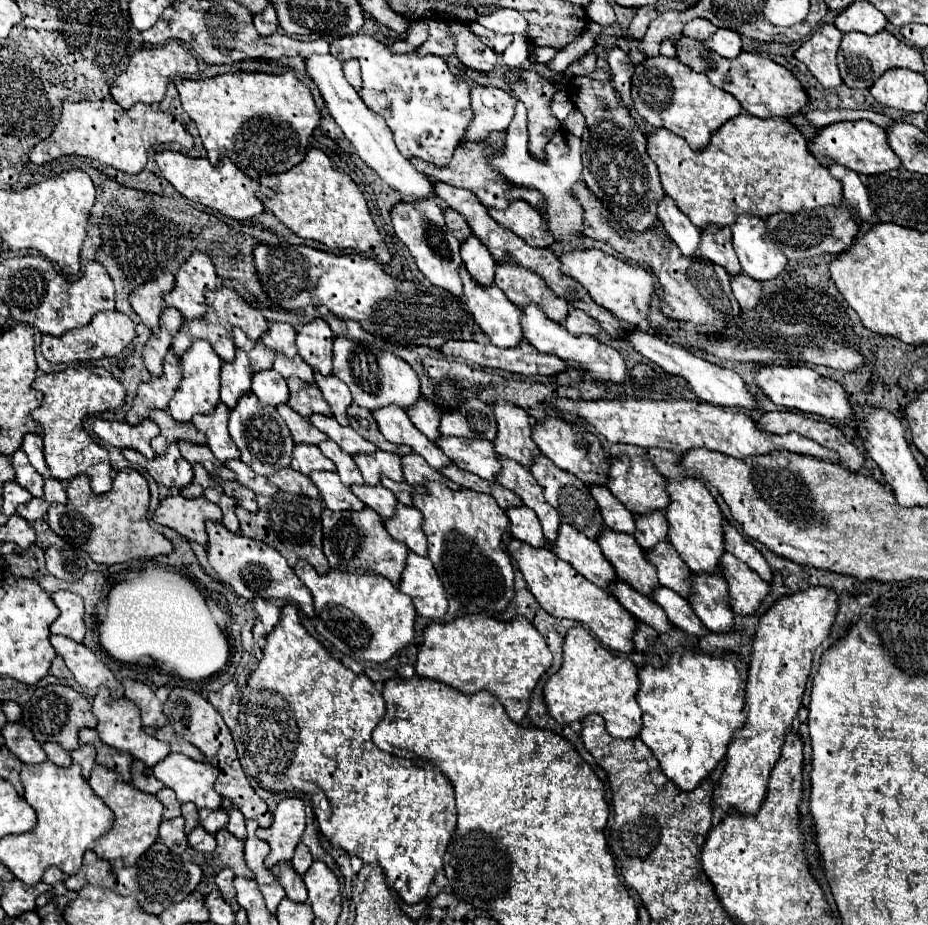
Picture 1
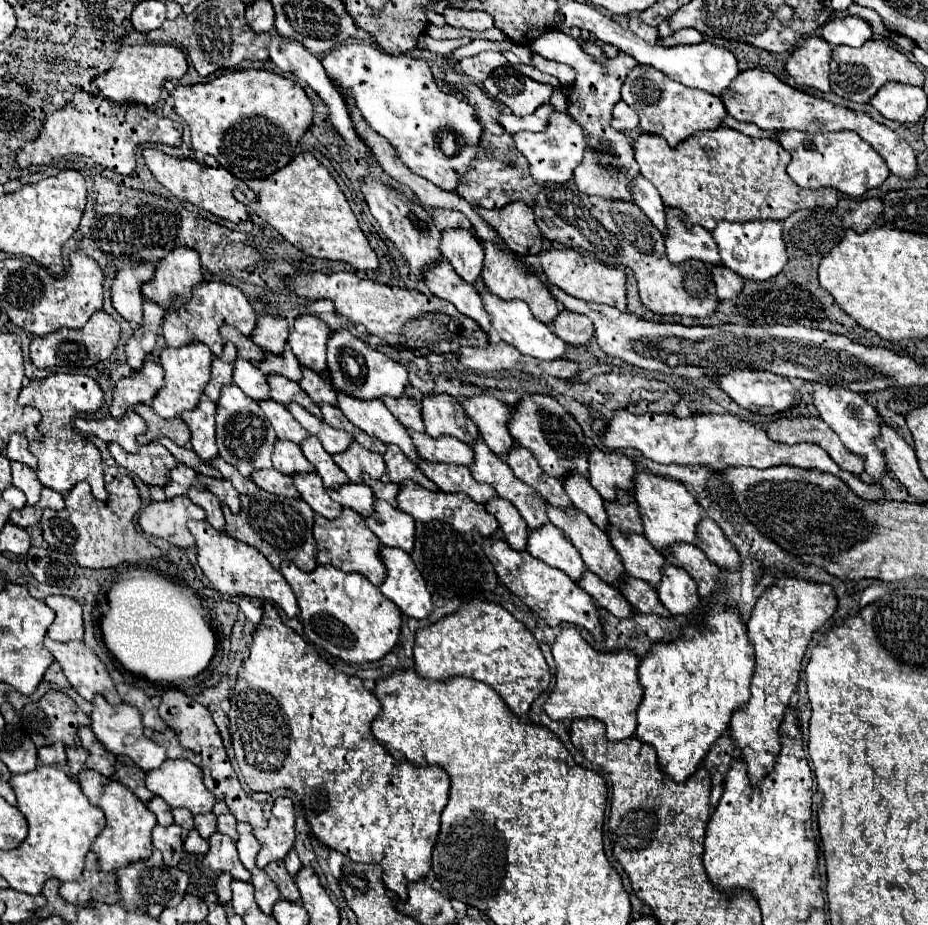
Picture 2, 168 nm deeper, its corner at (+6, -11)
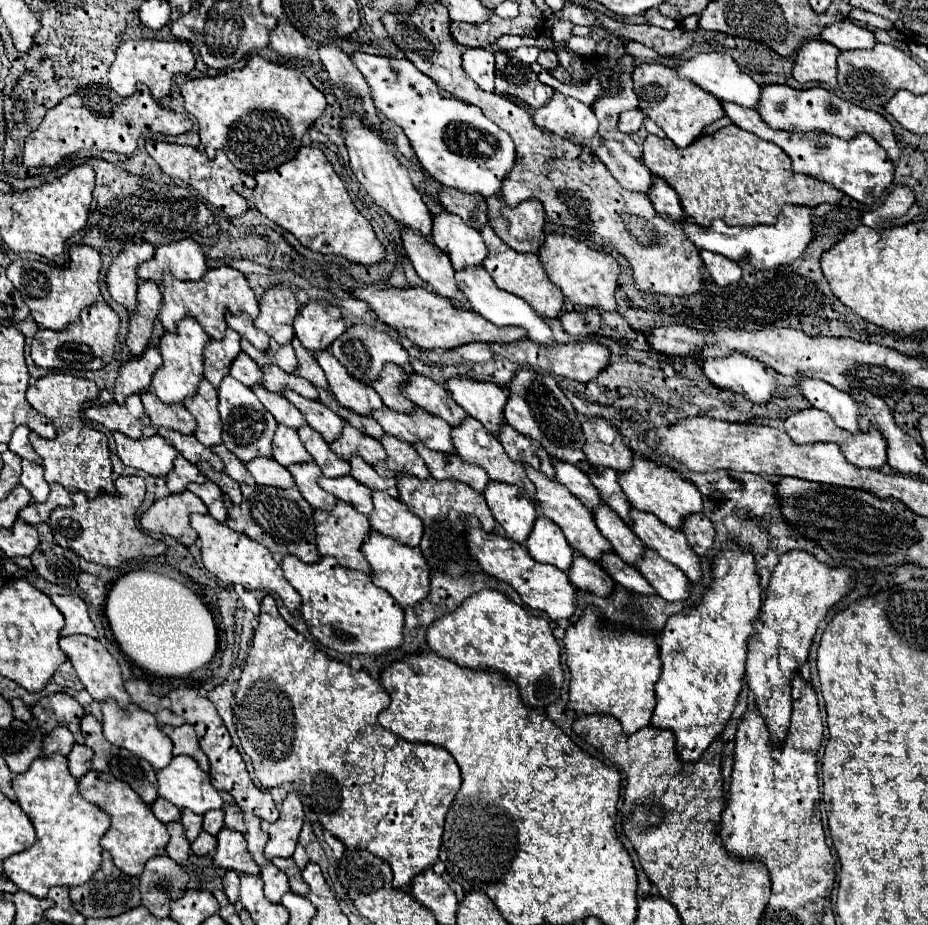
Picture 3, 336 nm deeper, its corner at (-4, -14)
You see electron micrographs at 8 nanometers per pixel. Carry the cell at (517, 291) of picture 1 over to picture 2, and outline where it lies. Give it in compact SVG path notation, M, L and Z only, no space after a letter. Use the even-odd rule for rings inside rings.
M486 243L484 253L486 253L486 259L484 259L484 269L482 269L482 281L492 295L500 297L502 301L516 301L516 299L526 301L530 311L546 325L550 325L558 317L560 307L558 307L556 299L548 293L548 289L542 285L542 281L536 275L520 269L520 267L524 267L524 263L518 255L506 251L502 247L496 247L494 243Z

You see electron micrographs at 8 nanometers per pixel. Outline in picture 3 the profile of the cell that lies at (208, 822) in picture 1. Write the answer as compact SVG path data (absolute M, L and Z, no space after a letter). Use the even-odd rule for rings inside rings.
M210 810L204 814L204 830L212 836L216 836L224 828L224 812L222 810Z

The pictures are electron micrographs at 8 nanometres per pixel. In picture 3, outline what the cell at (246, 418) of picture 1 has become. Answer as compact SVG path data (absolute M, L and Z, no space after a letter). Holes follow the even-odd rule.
M224 376L222 386L218 386L218 400L218 412L222 420L222 442L226 444L226 448L236 454L242 462L248 462L256 456L272 456L272 436L276 432L278 422L262 406L256 394L232 376Z

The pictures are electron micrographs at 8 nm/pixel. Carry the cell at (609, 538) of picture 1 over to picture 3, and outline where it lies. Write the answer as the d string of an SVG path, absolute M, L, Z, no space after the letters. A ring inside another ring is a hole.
M526 466L526 476L528 476L530 482L536 486L534 500L540 504L542 516L550 518L554 524L558 524L558 526L562 528L562 532L564 532L568 544L570 544L574 550L578 550L580 554L584 554L584 556L590 558L590 560L600 560L600 556L602 556L604 552L612 550L610 542L608 542L608 540L600 534L600 530L594 526L594 518L592 518L590 510L588 510L582 502L578 502L578 500L568 492L566 486L562 486L562 484L556 482L556 480L550 480L546 474L542 474L542 472L538 472L536 468L530 468L530 466Z

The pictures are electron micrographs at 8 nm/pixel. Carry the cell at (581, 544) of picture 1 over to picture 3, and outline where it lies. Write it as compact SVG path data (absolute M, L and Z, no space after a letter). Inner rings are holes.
M538 516L530 536L524 542L528 554L542 564L552 564L560 570L568 570L572 566L572 548L566 542L562 530L544 516Z

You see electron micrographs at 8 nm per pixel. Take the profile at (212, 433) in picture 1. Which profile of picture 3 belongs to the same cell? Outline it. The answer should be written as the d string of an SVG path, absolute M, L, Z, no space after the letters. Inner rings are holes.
M202 378L202 384L198 386L198 392L194 396L190 396L190 400L186 400L184 404L194 420L196 420L196 430L194 436L204 444L204 446L214 446L220 444L220 416L218 416L218 394L216 388L210 386L210 382L206 378Z

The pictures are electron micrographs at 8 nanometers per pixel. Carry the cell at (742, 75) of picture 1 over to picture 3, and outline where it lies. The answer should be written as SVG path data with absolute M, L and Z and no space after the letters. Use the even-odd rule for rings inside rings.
M780 84L764 86L756 110L762 116L762 120L770 128L776 128L776 130L786 130L786 132L818 130L818 132L834 134L834 136L846 138L846 140L854 138L856 134L866 132L868 136L872 136L886 150L886 154L890 156L892 162L898 162L898 158L900 158L900 148L898 148L896 138L892 134L892 126L882 114L872 112L872 110L864 110L860 106L854 106L852 102L838 98L832 90L826 90L822 86L814 86L814 88L808 88L808 90L796 90L796 88L780 86Z

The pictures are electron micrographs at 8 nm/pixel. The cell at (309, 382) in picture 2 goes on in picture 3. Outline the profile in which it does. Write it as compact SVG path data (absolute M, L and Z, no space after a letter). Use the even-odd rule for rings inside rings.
M298 338L292 340L292 346L294 346L294 352L298 356L298 368L296 368L296 374L310 380L314 386L320 386L320 388L328 388L326 384L326 376L322 372L322 368L318 366L316 358L312 352L306 352L306 348L302 348L302 344L298 344Z

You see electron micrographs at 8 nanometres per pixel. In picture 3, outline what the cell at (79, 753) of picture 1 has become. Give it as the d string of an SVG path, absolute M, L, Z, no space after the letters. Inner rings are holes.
M74 744L72 754L68 756L68 766L70 766L70 774L78 780L80 776L86 774L86 770L90 770L90 758L92 758L92 750L84 744Z

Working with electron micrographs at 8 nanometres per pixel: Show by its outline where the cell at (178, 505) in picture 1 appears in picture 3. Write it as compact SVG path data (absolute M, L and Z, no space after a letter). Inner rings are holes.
M186 490L184 494L170 494L166 498L156 500L140 518L140 524L148 532L168 534L176 538L184 546L192 546L198 538L194 528L190 526L190 514L208 514L204 502Z

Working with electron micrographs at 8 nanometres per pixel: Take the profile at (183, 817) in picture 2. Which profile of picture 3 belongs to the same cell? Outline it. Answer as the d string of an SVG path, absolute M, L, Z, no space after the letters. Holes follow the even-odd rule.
M182 810L182 826L186 832L186 838L192 842L202 832L202 816L192 810Z

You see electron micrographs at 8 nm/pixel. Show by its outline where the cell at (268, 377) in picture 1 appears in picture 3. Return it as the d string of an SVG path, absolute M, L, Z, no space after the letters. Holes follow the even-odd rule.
M244 352L234 358L234 364L230 364L230 376L236 378L236 380L240 380L246 386L262 382L260 366L250 356L246 356Z

